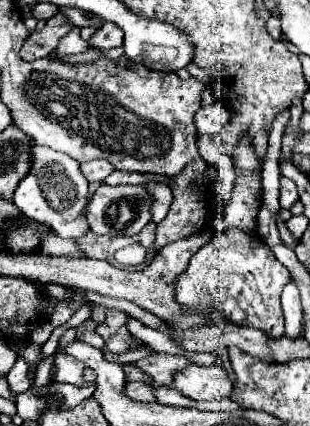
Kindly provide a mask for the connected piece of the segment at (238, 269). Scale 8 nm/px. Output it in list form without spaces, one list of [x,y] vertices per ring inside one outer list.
[[[226,229],[192,257],[188,269],[176,281],[176,299],[186,311],[194,307],[202,311],[214,307],[210,317],[216,323],[226,317],[226,321],[234,325],[256,327],[268,337],[280,337],[284,333],[280,293],[286,283],[288,269],[274,257],[262,239],[252,239],[240,233],[240,229]]]

